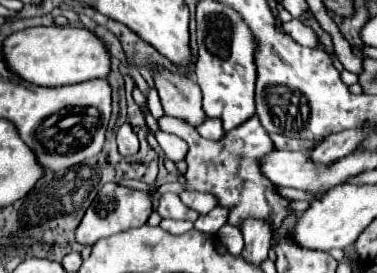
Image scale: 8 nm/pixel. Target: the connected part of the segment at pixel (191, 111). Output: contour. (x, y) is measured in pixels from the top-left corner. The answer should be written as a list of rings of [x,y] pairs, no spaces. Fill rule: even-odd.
[[[157,70],[155,88],[167,116],[183,120],[193,128],[205,120],[205,112],[201,108],[201,90],[193,80],[177,76],[169,70]]]

